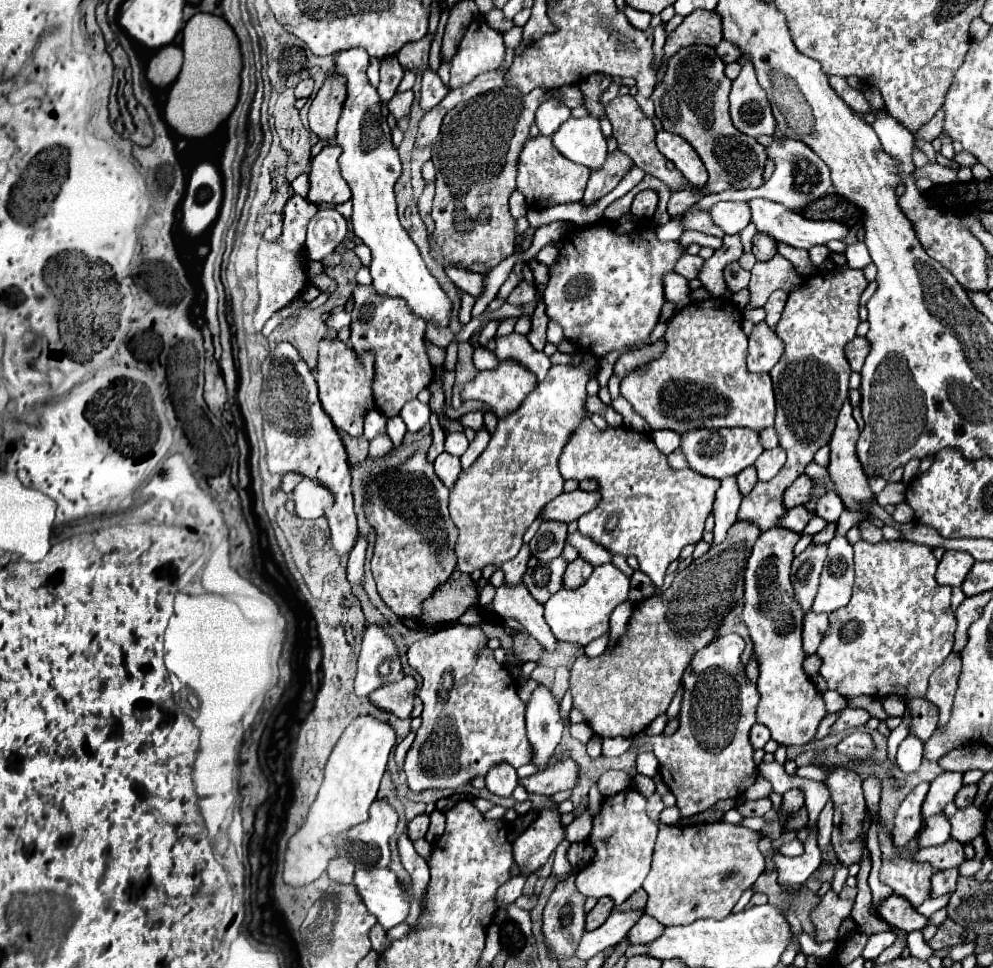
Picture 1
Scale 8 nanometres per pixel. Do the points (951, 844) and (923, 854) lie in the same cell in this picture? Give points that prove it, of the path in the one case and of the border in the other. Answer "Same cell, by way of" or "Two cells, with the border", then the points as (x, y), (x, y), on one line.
Same cell, by way of (926, 854)

